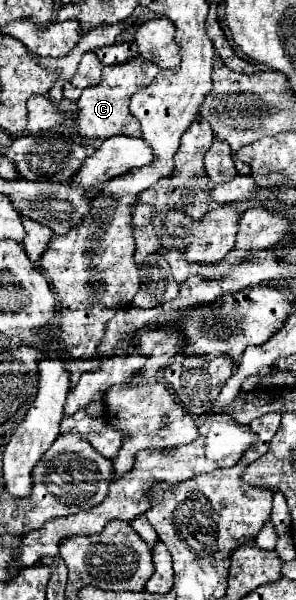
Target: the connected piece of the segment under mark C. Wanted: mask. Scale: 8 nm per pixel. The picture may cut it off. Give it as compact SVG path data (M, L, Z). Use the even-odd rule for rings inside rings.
M132 58L126 64L118 64L118 66L104 66L102 70L102 82L98 86L92 86L88 90L82 92L80 100L78 100L78 116L76 116L76 132L84 138L92 138L92 140L106 140L112 136L134 136L140 138L142 130L140 130L140 122L136 122L136 118L130 114L128 104L130 98L136 90L140 90L142 86L148 86L148 82L152 82L152 78L160 72L160 68L152 62L148 62L146 58Z

